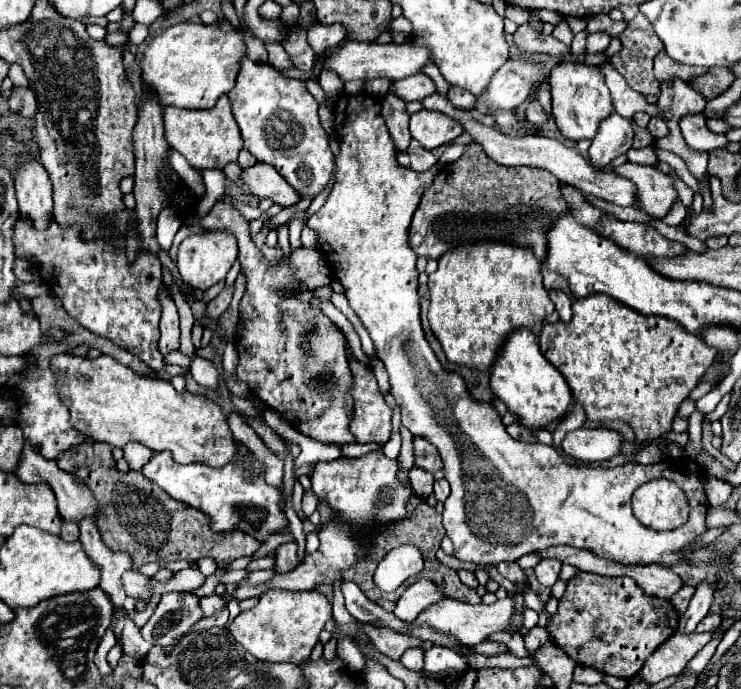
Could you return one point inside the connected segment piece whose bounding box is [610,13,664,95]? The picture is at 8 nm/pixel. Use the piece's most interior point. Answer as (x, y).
(640, 44)

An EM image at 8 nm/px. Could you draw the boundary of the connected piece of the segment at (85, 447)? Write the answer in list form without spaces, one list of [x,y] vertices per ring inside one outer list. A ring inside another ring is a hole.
[[[106,443],[76,445],[74,449],[60,453],[56,463],[62,471],[74,473],[94,493],[102,505],[102,525],[98,525],[98,529],[104,545],[110,551],[126,551],[132,557],[136,571],[152,561],[166,565],[170,561],[198,561],[202,557],[212,557],[218,569],[226,569],[234,559],[252,555],[262,545],[242,531],[222,535],[210,533],[210,521],[206,521],[206,515],[198,513],[198,509],[174,501],[164,489],[158,489],[158,485],[142,477],[140,471],[116,471],[112,447]]]

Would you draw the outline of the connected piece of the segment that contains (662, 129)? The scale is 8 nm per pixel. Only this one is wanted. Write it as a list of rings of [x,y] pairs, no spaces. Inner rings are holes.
[[[659,117],[651,118],[648,123],[648,129],[655,139],[662,138],[669,133],[666,123],[664,123],[663,119]]]

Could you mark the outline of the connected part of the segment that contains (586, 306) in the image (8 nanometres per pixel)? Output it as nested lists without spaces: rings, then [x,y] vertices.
[[[590,295],[576,299],[572,303],[574,317],[570,325],[546,323],[538,343],[544,357],[564,375],[568,381],[574,401],[580,403],[586,413],[588,421],[626,421],[638,439],[658,439],[662,433],[672,429],[672,419],[680,403],[690,395],[690,391],[698,385],[702,375],[708,367],[716,361],[718,351],[704,343],[698,335],[686,333],[678,321],[670,321],[666,317],[646,317],[638,311],[622,305],[620,301],[612,299],[610,295]]]

